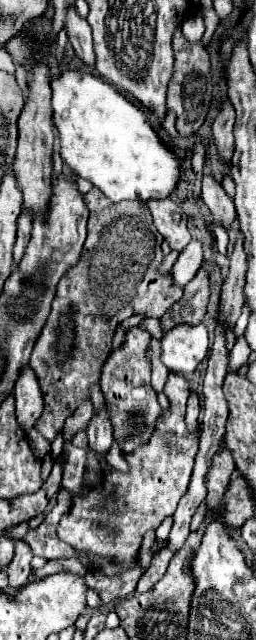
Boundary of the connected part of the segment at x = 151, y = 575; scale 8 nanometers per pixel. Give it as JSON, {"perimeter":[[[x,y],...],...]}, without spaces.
{"perimeter":[[[164,548],[164,550],[160,550],[154,558],[152,558],[152,564],[150,564],[150,568],[144,572],[144,576],[140,578],[140,582],[138,582],[138,588],[136,588],[136,592],[146,592],[146,590],[150,590],[162,576],[164,576],[164,572],[166,572],[166,568],[168,568],[168,562],[172,560],[172,550],[170,548]]]}

